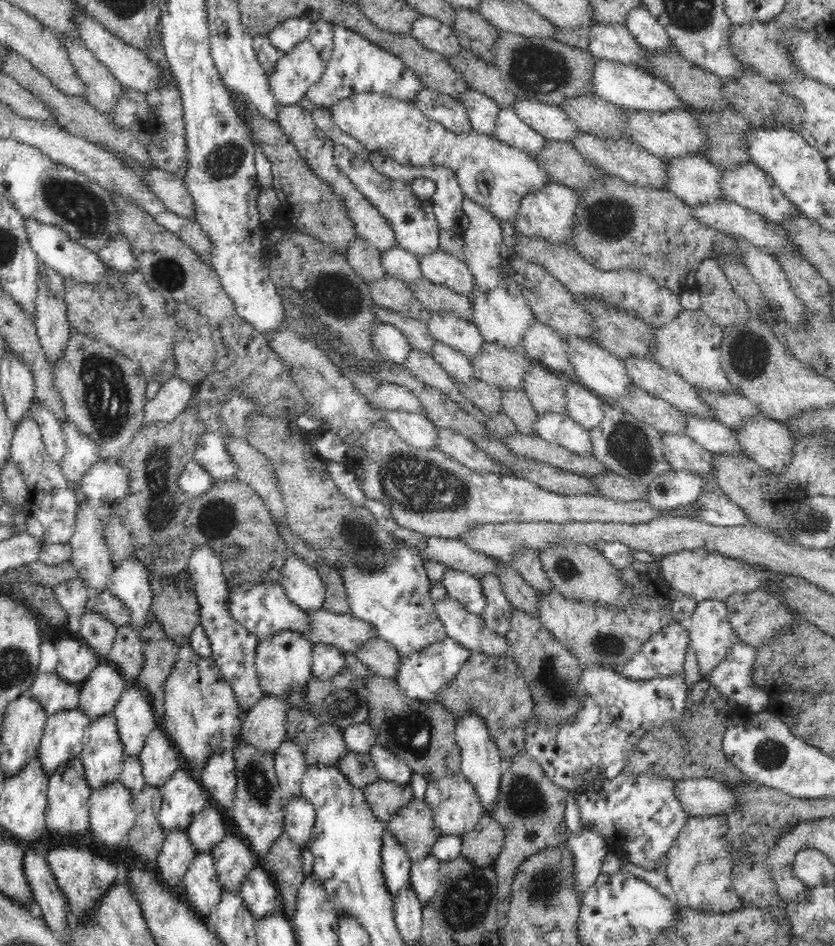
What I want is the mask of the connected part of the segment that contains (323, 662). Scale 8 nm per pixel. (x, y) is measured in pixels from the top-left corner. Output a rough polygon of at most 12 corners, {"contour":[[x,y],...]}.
{"contour":[[313,646],[312,675],[322,681],[345,668],[346,652]]}

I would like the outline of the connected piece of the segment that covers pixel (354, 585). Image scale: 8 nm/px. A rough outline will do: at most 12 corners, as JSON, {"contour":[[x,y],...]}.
{"contour":[[415,546],[378,572],[344,558],[351,614],[400,657],[447,640]]}

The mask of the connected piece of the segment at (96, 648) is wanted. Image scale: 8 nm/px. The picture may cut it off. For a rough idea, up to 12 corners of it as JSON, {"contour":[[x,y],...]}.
{"contour":[[98,611],[81,619],[80,640],[110,654],[117,627]]}

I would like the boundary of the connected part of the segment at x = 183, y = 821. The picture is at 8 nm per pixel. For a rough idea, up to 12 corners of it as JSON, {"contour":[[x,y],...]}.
{"contour":[[184,768],[159,789],[164,832],[186,831],[210,799]]}

